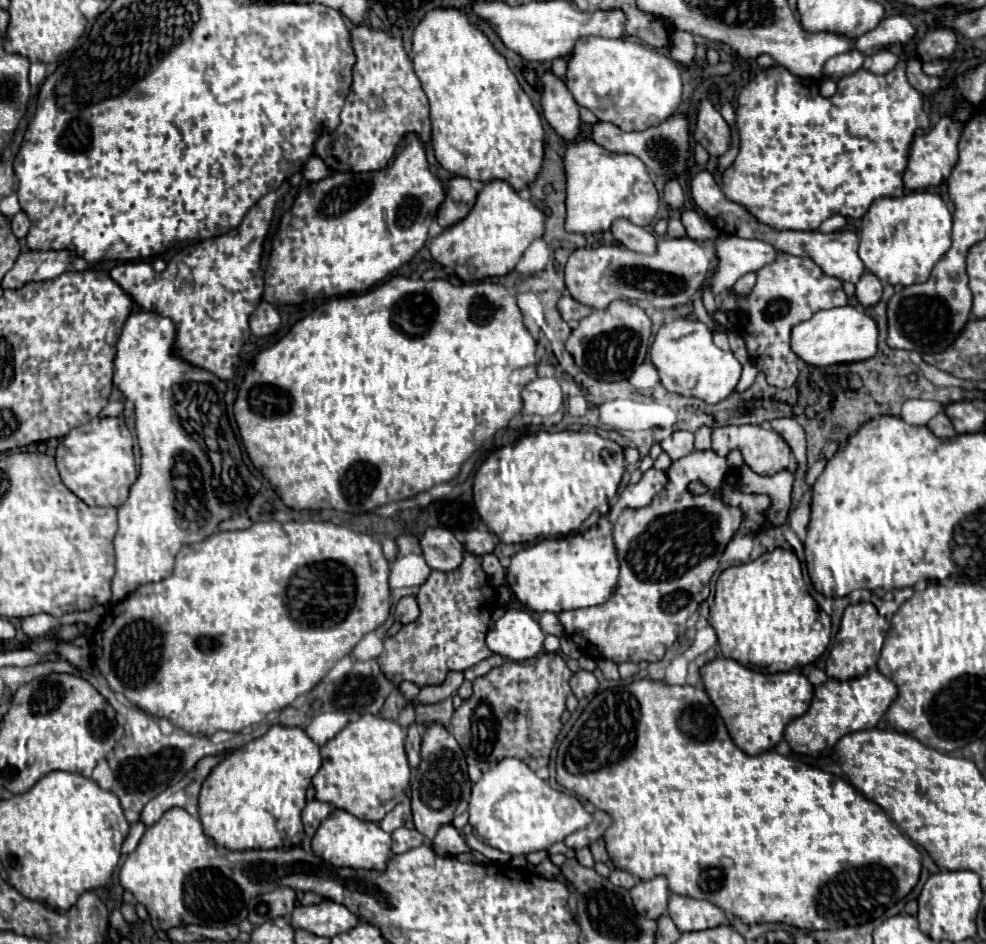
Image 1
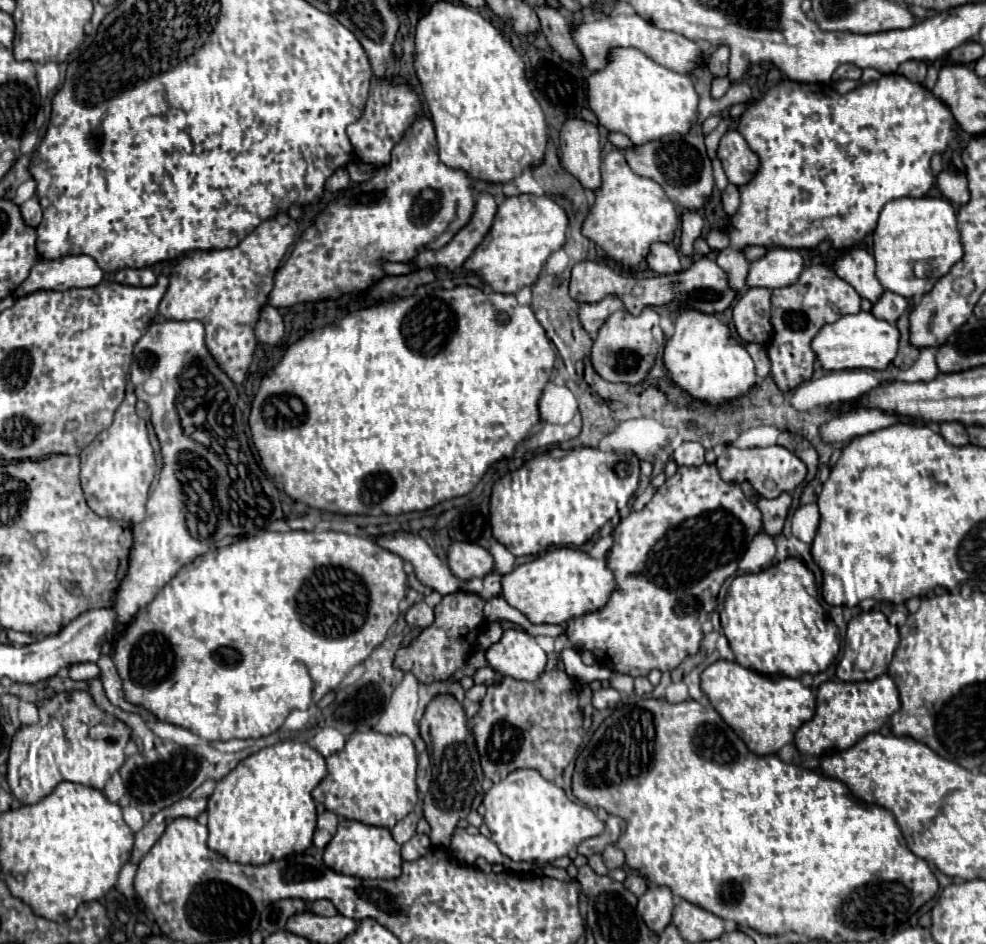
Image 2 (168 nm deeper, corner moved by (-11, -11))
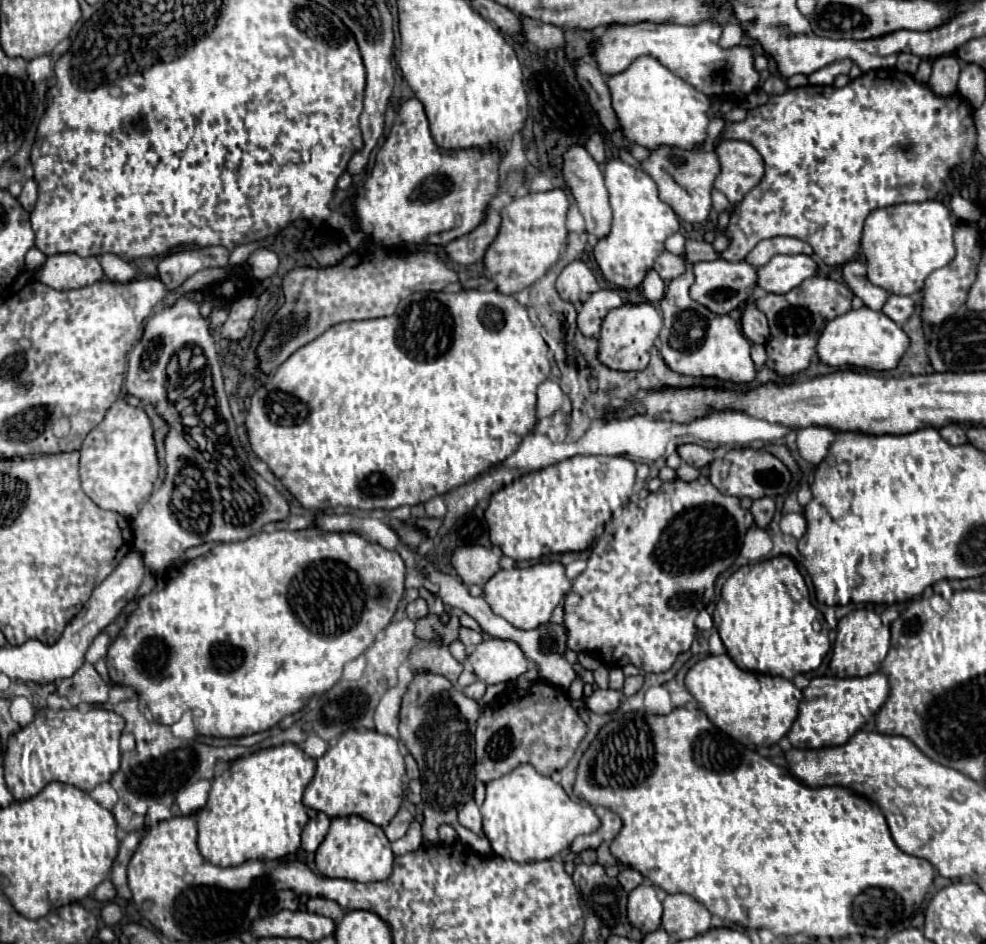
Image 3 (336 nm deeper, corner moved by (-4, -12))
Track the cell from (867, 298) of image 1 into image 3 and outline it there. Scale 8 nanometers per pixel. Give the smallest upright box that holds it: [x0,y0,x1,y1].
[881,294,915,324]

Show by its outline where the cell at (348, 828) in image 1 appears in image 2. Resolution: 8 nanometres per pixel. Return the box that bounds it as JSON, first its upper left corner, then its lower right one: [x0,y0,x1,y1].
[324,819,402,879]

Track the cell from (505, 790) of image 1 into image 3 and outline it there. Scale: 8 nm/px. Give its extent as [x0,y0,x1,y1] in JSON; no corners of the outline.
[481,764,599,862]

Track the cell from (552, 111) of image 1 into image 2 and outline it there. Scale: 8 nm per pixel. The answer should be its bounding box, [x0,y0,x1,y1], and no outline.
[560,119,600,189]

